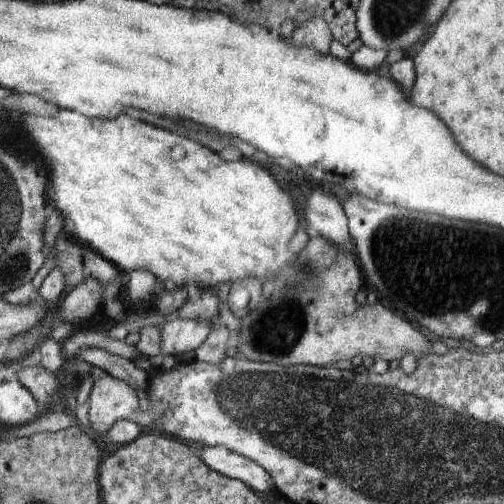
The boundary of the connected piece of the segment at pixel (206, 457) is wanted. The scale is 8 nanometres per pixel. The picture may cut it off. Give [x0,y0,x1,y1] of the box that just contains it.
[200,446,275,497]

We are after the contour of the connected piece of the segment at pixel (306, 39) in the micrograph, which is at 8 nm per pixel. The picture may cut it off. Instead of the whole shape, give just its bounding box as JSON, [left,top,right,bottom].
[289,18,332,56]

